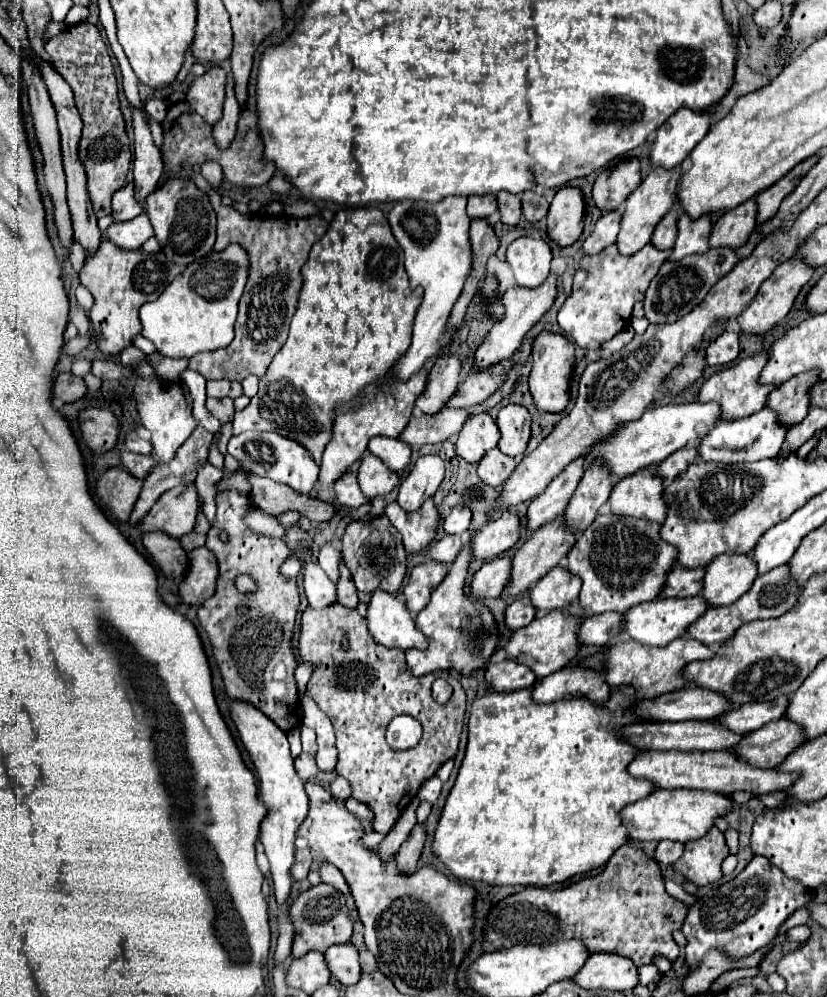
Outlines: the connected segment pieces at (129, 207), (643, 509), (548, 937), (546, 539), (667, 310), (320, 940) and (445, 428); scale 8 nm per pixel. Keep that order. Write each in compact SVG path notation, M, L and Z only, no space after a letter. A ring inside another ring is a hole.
M127 184L113 194L113 212L111 212L111 216L113 216L115 222L131 220L131 218L135 218L143 212L145 212L145 208L135 198L135 186L133 184Z
M639 470L615 484L609 496L611 512L617 516L647 518L665 522L667 504L663 500L663 478L649 470Z
M621 846L599 876L583 878L567 888L525 888L501 900L489 914L485 928L485 952L517 944L545 944L555 940L583 940L591 952L613 952L631 958L635 966L653 964L655 956L679 958L673 930L681 930L687 906L665 894L661 868L641 848Z
M559 514L559 518L555 518L555 522L549 522L547 526L541 526L539 530L535 530L531 534L531 538L517 550L517 554L513 558L511 580L509 580L509 586L507 586L505 594L509 594L509 596L521 594L521 592L527 592L531 586L535 586L535 582L539 578L543 578L553 566L559 564L559 560L571 550L575 540L577 540L575 532L563 530L563 514Z
M719 248L719 250L709 250L701 256L693 254L687 256L679 262L665 262L659 270L659 274L651 280L649 290L645 292L645 318L651 324L663 324L663 322L675 322L681 316L689 314L703 298L705 294L711 290L711 286L723 278L725 274L729 274L735 264L737 264L737 256L733 248Z
M317 884L307 892L299 894L299 898L291 904L291 920L297 932L293 942L293 958L305 956L309 950L325 952L333 944L349 942L353 934L353 920L351 920L345 896L329 884Z
M443 408L435 416L421 416L413 418L409 426L403 430L399 436L403 442L411 446L421 446L421 444L435 444L443 442L463 428L463 422L471 416L471 410L457 410L457 408Z

